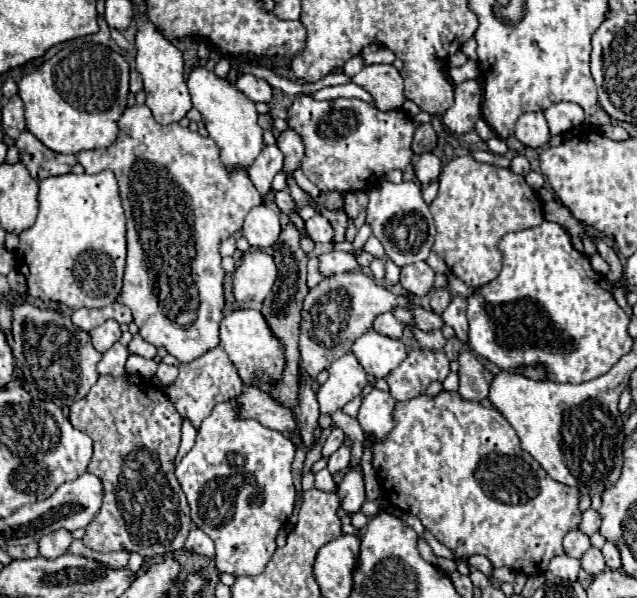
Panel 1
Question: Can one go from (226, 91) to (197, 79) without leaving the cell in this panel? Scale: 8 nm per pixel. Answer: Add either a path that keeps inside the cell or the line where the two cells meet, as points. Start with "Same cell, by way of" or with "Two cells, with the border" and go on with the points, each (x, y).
Same cell, by way of (212, 89)

